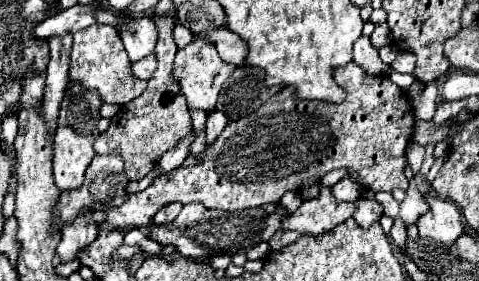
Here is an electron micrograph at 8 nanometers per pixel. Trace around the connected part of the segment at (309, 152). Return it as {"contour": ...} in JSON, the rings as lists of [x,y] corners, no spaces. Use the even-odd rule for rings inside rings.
{"contour":[[[348,63],[346,67],[336,67],[334,71],[334,79],[336,83],[346,91],[346,99],[336,105],[336,103],[326,103],[326,101],[298,101],[292,97],[292,89],[284,87],[280,93],[276,93],[272,99],[268,99],[268,103],[264,103],[256,113],[248,115],[248,117],[242,117],[242,119],[236,119],[236,121],[230,121],[228,127],[222,131],[222,135],[218,137],[218,141],[206,149],[206,153],[202,155],[202,159],[186,159],[184,161],[184,167],[178,167],[176,171],[168,173],[168,175],[162,175],[158,177],[150,187],[146,187],[144,191],[138,191],[138,193],[132,193],[128,195],[128,199],[120,205],[120,207],[112,207],[108,209],[106,213],[104,211],[96,211],[96,209],[88,209],[84,211],[84,219],[92,219],[96,223],[96,227],[116,227],[116,231],[128,231],[128,229],[134,229],[134,227],[144,227],[152,221],[154,213],[164,207],[166,203],[172,203],[172,201],[178,201],[178,203],[204,203],[208,209],[224,209],[224,211],[238,211],[238,209],[250,209],[250,207],[260,207],[264,203],[278,203],[280,197],[286,193],[286,191],[300,191],[302,187],[308,187],[308,185],[314,185],[320,181],[320,177],[326,173],[326,171],[332,171],[332,169],[340,169],[340,167],[346,167],[348,169],[348,177],[352,177],[356,183],[360,183],[362,187],[378,193],[378,191],[392,191],[392,189],[408,189],[408,179],[404,175],[406,171],[406,145],[412,141],[412,133],[414,133],[414,107],[408,99],[408,95],[390,81],[388,75],[368,75],[364,73],[356,63]]]}

